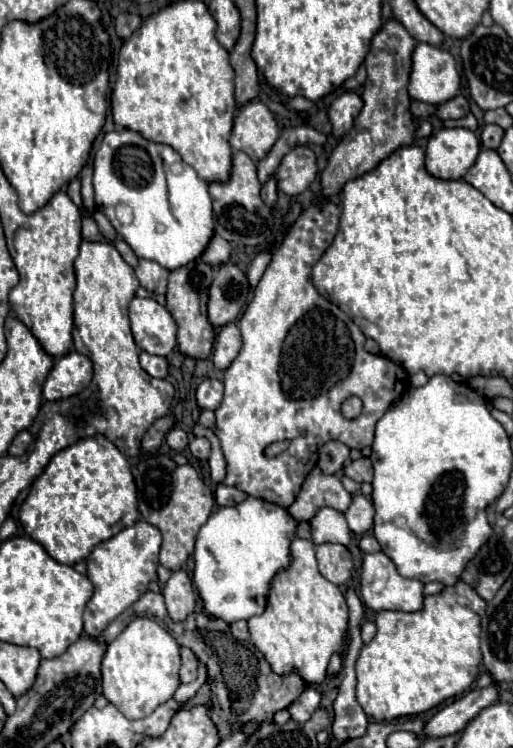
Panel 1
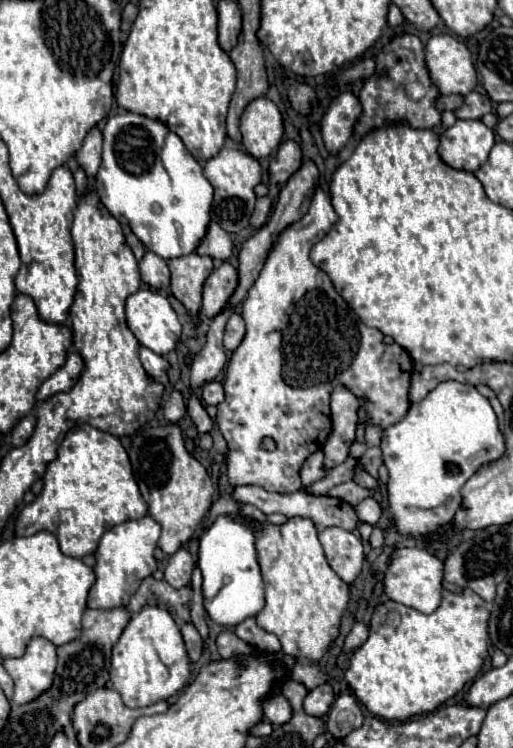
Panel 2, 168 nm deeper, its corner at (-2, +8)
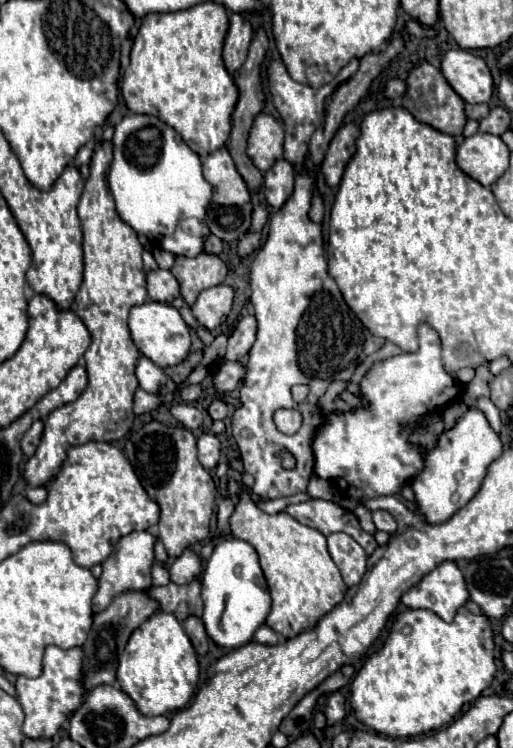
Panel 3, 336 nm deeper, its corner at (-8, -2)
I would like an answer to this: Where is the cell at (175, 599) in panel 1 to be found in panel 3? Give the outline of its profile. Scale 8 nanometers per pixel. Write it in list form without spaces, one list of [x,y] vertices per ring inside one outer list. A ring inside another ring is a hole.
[[[184,550],[184,554],[178,556],[176,562],[168,570],[170,570],[172,582],[182,586],[182,584],[190,584],[202,574],[202,562],[198,554],[194,554],[192,550]]]

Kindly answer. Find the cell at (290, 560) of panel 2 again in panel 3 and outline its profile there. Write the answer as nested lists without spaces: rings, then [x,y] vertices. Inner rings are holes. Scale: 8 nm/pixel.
[[[234,480],[228,484],[228,490],[240,494],[240,502],[230,516],[232,534],[256,548],[270,588],[272,610],[266,618],[266,624],[284,638],[294,638],[306,630],[312,630],[336,604],[344,600],[348,590],[340,570],[328,554],[324,534],[316,528],[302,526],[284,512],[274,516],[264,514],[254,506],[246,490]]]

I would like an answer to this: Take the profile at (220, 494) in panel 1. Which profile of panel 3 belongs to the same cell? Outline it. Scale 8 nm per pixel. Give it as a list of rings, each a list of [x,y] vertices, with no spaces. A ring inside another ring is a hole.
[[[308,500],[302,504],[290,504],[282,512],[290,514],[292,518],[296,518],[304,526],[320,530],[324,536],[328,536],[332,532],[348,534],[366,550],[366,554],[372,554],[378,546],[376,540],[362,530],[358,518],[352,512],[334,504],[334,502]]]

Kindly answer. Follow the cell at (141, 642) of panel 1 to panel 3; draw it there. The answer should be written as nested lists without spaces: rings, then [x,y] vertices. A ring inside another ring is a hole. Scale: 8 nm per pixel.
[[[156,612],[132,632],[120,656],[118,684],[146,716],[170,714],[190,702],[198,684],[198,660],[190,638],[172,614]]]

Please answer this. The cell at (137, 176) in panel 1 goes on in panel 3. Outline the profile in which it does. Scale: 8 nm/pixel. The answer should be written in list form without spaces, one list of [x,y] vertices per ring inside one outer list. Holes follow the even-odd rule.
[[[130,114],[114,128],[114,160],[108,174],[108,186],[116,202],[118,216],[136,230],[136,234],[146,236],[148,240],[156,240],[162,250],[174,256],[194,258],[202,252],[204,242],[210,234],[206,224],[206,210],[212,200],[212,186],[202,176],[202,162],[198,154],[194,154],[184,140],[162,120],[156,116]]]

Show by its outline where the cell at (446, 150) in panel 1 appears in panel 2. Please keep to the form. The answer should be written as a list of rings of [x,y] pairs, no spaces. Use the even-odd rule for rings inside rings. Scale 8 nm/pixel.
[[[458,120],[440,136],[440,158],[466,172],[476,172],[486,160],[494,146],[494,132],[480,120]]]

